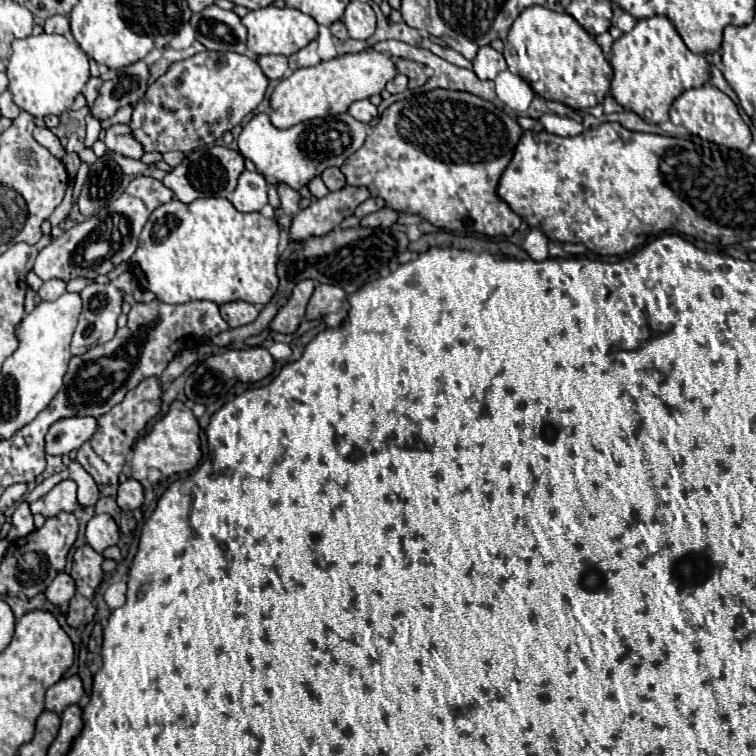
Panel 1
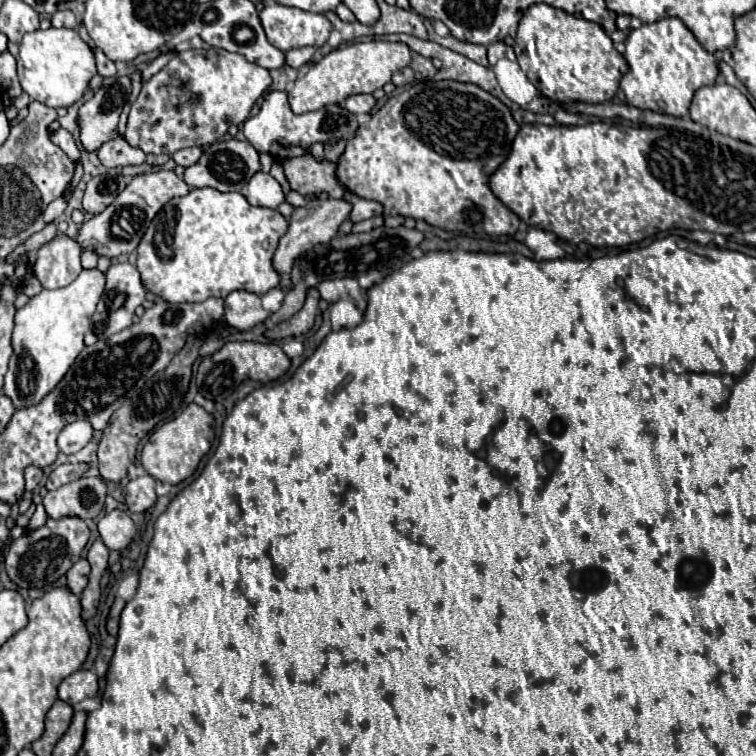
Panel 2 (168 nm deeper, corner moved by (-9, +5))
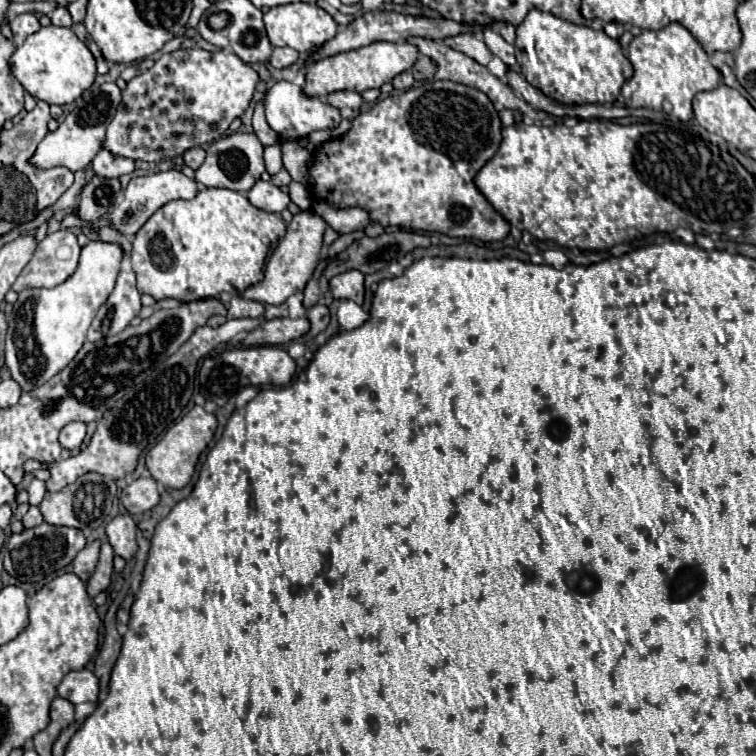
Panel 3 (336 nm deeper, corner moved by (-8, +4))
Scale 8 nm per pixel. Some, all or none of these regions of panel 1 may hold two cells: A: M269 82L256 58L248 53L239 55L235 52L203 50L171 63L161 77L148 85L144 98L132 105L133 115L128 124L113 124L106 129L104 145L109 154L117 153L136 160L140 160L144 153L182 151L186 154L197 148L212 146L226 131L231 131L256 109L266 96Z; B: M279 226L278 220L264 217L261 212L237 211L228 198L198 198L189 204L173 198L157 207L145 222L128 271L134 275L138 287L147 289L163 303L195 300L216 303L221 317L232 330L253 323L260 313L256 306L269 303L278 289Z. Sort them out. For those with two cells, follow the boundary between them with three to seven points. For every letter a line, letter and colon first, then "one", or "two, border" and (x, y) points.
A: two, border (128, 124), (130, 134), (141, 145), (144, 152)
B: two, border (219, 306), (223, 302), (239, 299), (251, 302), (255, 306)

